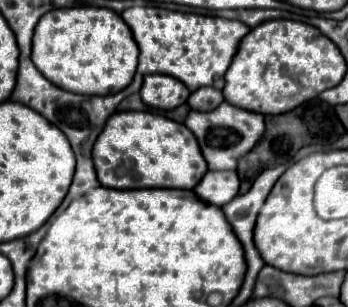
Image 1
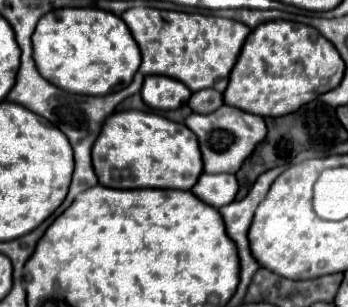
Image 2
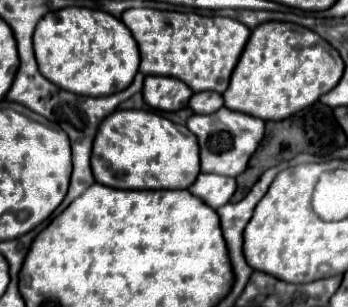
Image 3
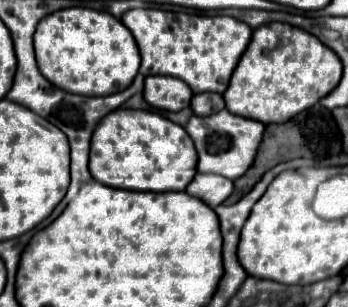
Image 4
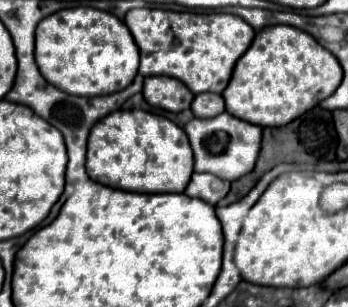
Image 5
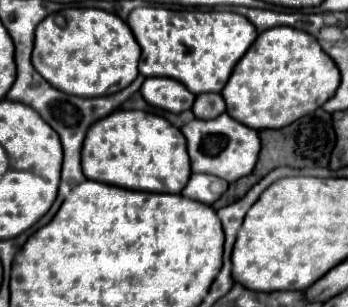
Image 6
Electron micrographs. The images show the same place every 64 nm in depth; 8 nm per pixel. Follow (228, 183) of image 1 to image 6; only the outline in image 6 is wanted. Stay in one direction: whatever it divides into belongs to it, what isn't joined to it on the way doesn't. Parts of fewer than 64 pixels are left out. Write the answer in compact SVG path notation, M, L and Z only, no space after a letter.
M192 174L184 190L180 192L182 196L190 200L198 200L204 204L214 204L228 188L226 180L220 180L218 176L208 176L208 174Z

